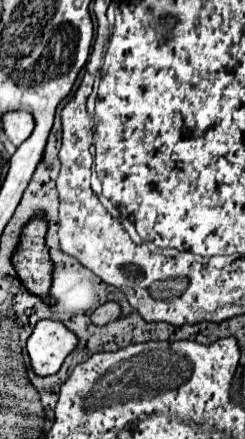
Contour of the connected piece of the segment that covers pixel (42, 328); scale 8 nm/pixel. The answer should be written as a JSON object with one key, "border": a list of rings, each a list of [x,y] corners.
{"border":[[[44,319],[36,323],[28,339],[28,355],[32,369],[46,377],[58,373],[64,359],[78,347],[78,337],[62,323]]]}

